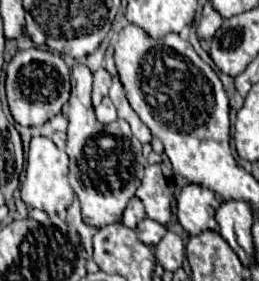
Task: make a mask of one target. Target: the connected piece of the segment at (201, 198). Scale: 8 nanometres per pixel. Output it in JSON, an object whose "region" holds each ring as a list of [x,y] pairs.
{"region":[[[187,183],[177,197],[177,219],[189,235],[197,235],[205,229],[217,229],[215,209],[219,207],[219,199],[213,191]]]}

